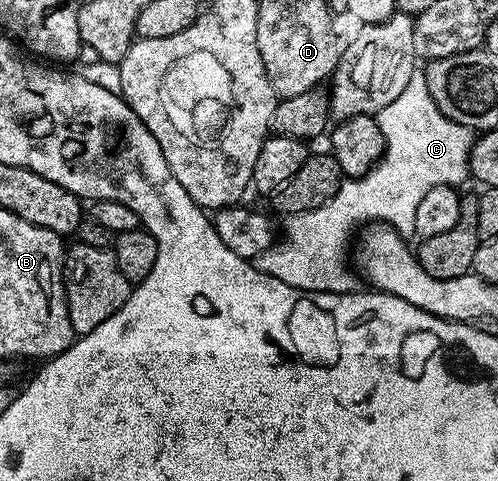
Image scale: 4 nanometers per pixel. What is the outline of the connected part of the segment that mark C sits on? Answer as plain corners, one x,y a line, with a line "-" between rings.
417,70
416,73
410,78
410,82
406,82
402,94
398,94
398,98
394,98
394,102
390,102
390,106
386,106
378,114
380,122
380,129
384,135
384,154
380,157
380,161
373,166
364,176
353,176
351,178
341,179
338,190
326,202
322,202
322,206
318,206
315,210
306,210
299,212
293,216
288,216
285,219
284,232
282,228
282,239
279,242
273,242
269,248
262,254
258,254
255,258
256,269
262,274
270,274
270,278
278,278
278,282
286,282
286,286
294,286
298,290
306,290
307,292
338,292
341,291
342,284
340,284
340,255
344,252
344,247
348,244
348,239
352,236
352,227
355,224
359,226
367,225
369,222
383,222
389,228
396,229
401,236
408,238
416,231
414,222
414,214
418,210
418,202
422,202
422,194
426,194
426,190
430,190
434,186
446,186
451,184
453,186
460,186
460,183
465,179
469,179
470,173
468,171
468,155
472,152
474,143
473,129
462,126
458,122
454,122
450,118
446,118
446,114
442,114
442,110
438,110
438,106
434,102
434,98
430,98
430,90
426,86
426,78
423,71

